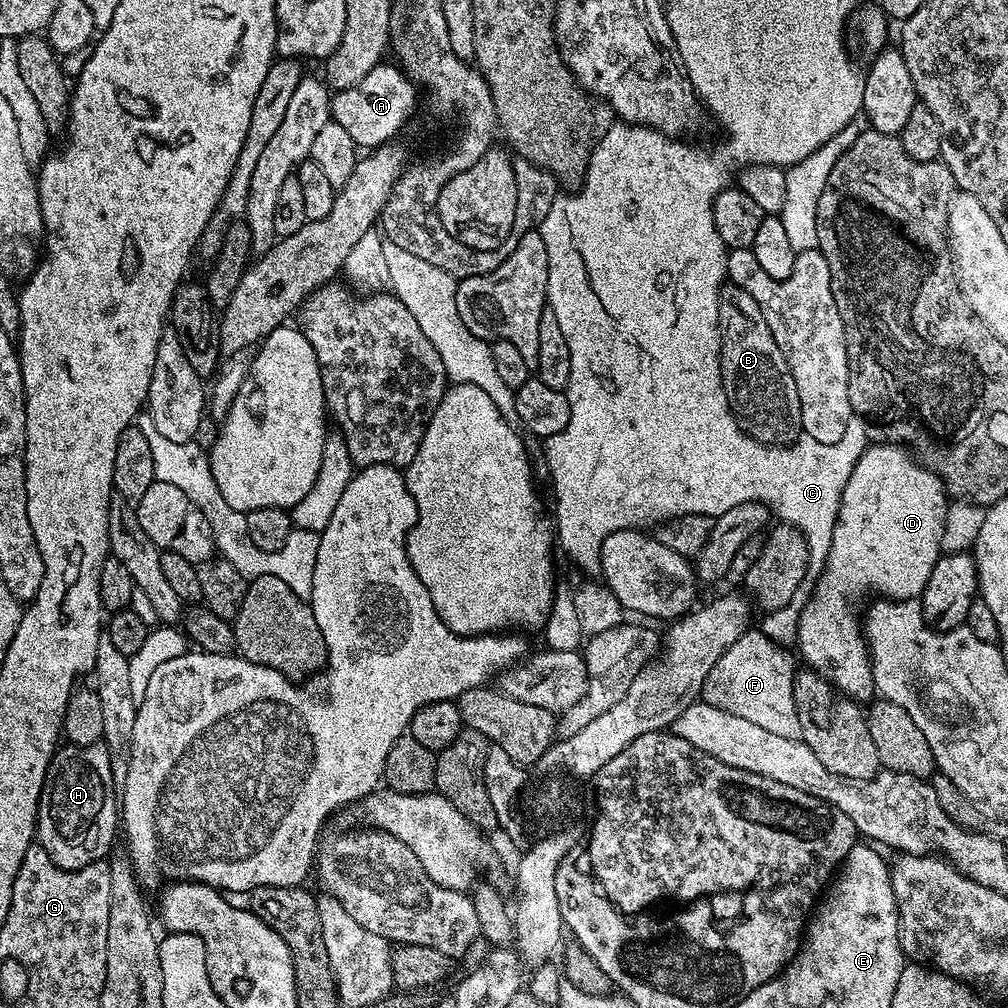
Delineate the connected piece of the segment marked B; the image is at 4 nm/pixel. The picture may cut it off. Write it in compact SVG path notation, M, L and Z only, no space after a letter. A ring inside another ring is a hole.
M731 282L725 283L720 290L720 377L733 416L753 441L769 446L788 446L796 435L801 435L802 410L798 402L798 386L794 386L790 366L782 350L778 350L778 342L774 342L768 320L758 302L754 302L746 289Z

